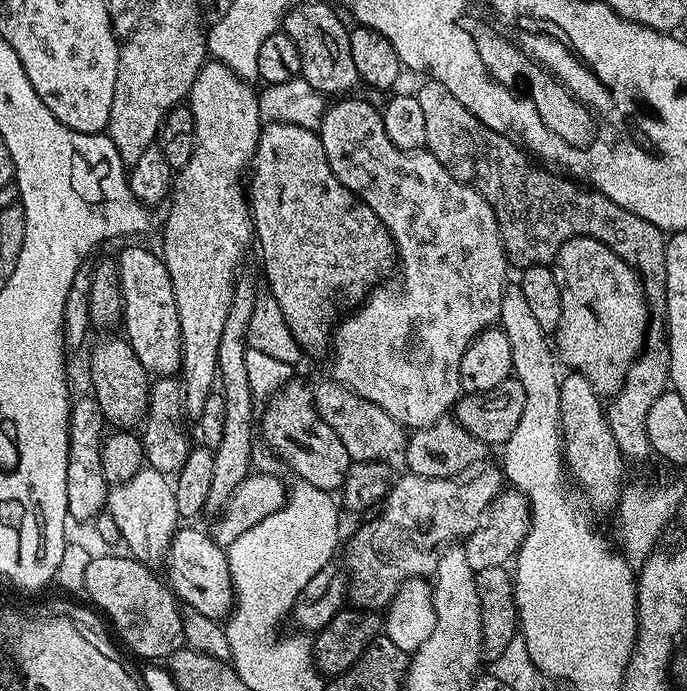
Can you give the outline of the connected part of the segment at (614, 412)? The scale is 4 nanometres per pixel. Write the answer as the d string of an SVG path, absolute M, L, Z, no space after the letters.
M653 327L644 341L644 351L628 367L624 385L606 404L610 434L614 434L614 442L618 442L618 450L624 455L625 461L644 460L653 455L650 438L646 434L646 414L650 414L650 406L654 406L656 399L669 387L669 366L670 350L665 329Z

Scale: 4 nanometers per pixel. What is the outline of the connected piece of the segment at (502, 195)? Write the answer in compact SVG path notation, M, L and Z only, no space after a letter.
M431 78L425 81L420 89L415 89L414 95L422 105L422 115L426 121L427 151L432 152L434 158L438 158L442 166L446 166L449 174L458 178L458 182L482 194L482 198L491 206L496 215L500 237L504 243L504 254L513 265L520 264L521 269L529 268L532 264L551 265L555 261L556 251L567 240L573 240L579 236L594 238L602 242L602 246L614 250L618 258L625 260L640 275L651 319L663 321L667 317L666 250L668 242L663 228L646 222L646 218L638 218L638 214L630 214L630 210L622 210L618 202L610 202L610 198L606 198L601 192L581 186L533 162L529 153L511 135L487 128L481 120L474 118L474 114L470 114L470 110L466 110L466 106L462 106L462 102L458 102L458 98L454 98L454 94L450 94L450 90L446 90L446 86L442 86L437 80Z

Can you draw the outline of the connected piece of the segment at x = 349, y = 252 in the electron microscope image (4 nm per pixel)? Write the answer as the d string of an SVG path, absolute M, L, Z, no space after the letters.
M265 123L263 127L261 127L258 146L252 156L250 180L251 176L250 207L252 210L252 230L258 248L260 244L260 256L264 259L264 276L268 279L267 291L278 302L278 310L282 310L282 318L286 318L286 326L290 326L292 337L296 339L301 349L303 349L305 353L327 353L330 348L334 325L338 320L336 308L342 307L343 304L352 304L351 306L359 305L361 301L375 289L372 287L374 287L391 268L393 271L394 265L398 260L396 244L392 241L392 236L386 230L382 218L378 218L378 214L374 214L374 210L370 210L370 206L363 204L351 190L346 186L342 186L342 182L338 182L334 170L330 170L330 162L326 158L326 150L322 150L320 137L311 128L303 128L302 126L294 126L293 124Z

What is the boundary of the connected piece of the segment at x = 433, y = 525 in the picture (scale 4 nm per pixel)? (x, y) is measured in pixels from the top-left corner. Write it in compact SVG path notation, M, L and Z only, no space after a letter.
M499 467L483 468L463 478L450 480L404 474L397 484L395 481L389 487L388 494L379 505L374 520L361 523L357 532L349 540L347 537L342 548L342 556L344 552L342 567L348 574L347 599L351 603L353 600L356 603L353 605L357 609L387 609L394 594L405 582L431 577L438 566L438 558L442 558L444 551L457 542L467 540L470 533L478 526L478 522L484 517L484 512L490 506L492 499L500 495L506 484L504 473Z

